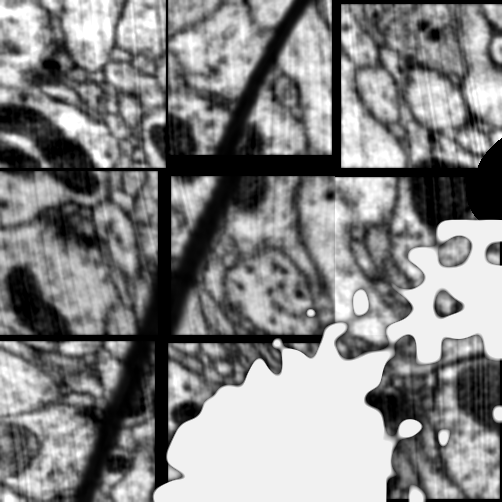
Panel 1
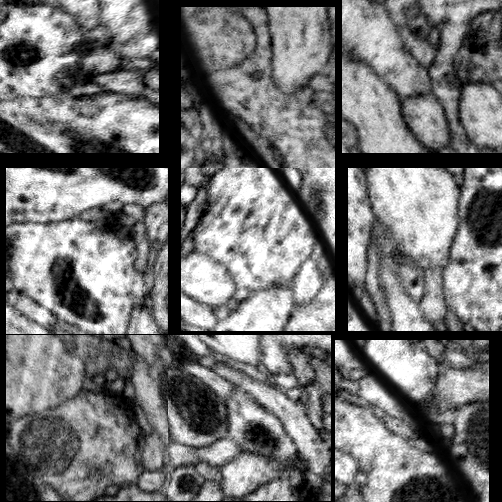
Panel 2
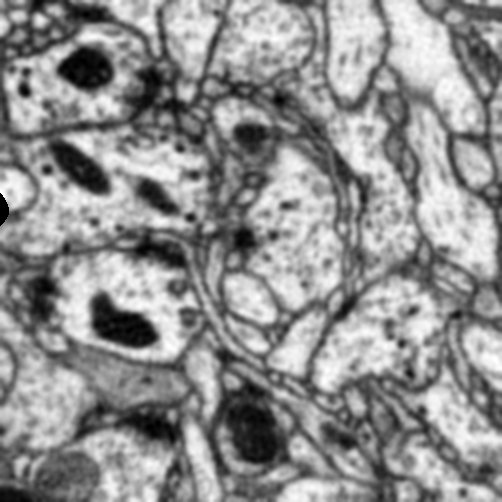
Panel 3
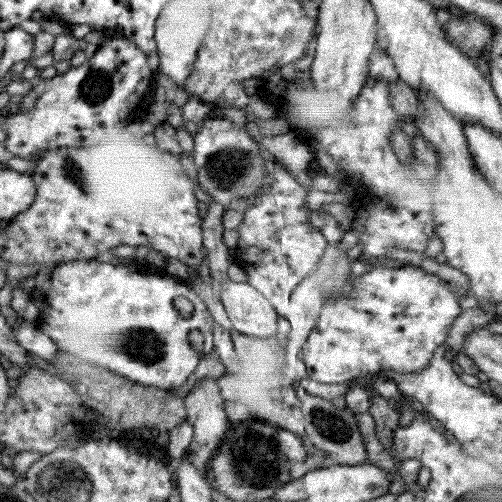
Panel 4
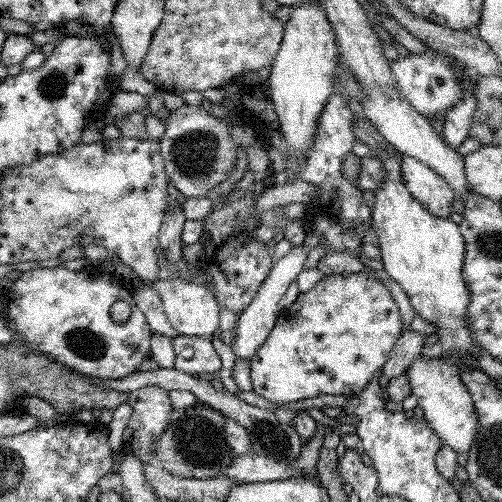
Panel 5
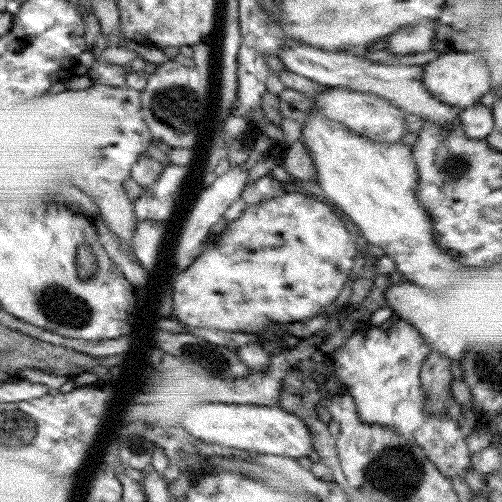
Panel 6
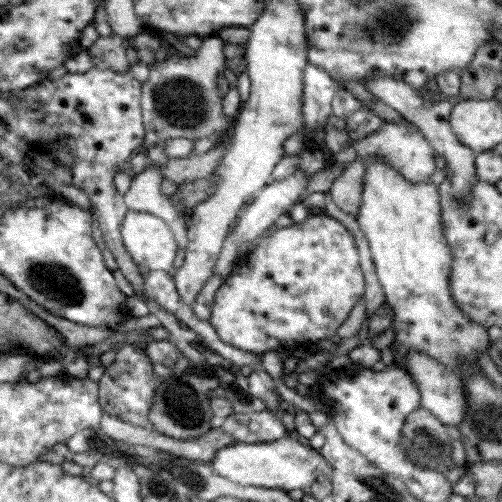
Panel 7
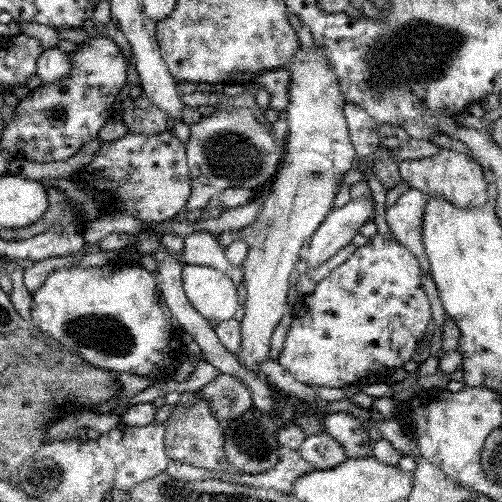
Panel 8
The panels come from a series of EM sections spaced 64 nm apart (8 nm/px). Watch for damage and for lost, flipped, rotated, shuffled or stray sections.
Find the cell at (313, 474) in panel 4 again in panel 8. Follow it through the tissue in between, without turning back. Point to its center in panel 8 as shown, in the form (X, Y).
(356, 485)

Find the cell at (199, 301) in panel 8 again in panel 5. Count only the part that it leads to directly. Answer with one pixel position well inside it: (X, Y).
(191, 309)

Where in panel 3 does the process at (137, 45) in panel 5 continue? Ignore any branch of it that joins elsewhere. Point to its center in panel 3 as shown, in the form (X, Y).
(192, 21)

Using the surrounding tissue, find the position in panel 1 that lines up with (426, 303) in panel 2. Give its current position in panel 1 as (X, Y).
(370, 273)

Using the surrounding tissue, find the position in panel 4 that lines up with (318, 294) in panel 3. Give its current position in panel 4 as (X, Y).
(307, 281)

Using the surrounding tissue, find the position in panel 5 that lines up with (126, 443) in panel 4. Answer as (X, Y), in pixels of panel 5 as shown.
(66, 426)

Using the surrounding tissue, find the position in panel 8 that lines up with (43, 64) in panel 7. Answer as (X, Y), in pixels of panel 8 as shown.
(83, 134)

